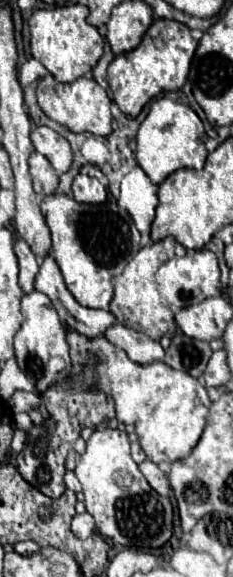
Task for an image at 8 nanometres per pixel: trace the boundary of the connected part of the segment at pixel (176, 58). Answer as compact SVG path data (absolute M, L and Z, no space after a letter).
M155 19L139 47L129 53L117 55L107 69L107 83L117 107L135 119L141 109L163 91L177 91L187 82L189 67L197 49L197 41L191 37L187 25L171 19Z

